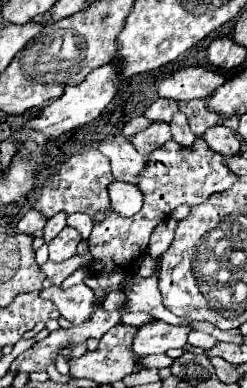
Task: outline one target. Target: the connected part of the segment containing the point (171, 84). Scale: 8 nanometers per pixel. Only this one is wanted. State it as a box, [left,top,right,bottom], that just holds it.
[159,67,225,103]

